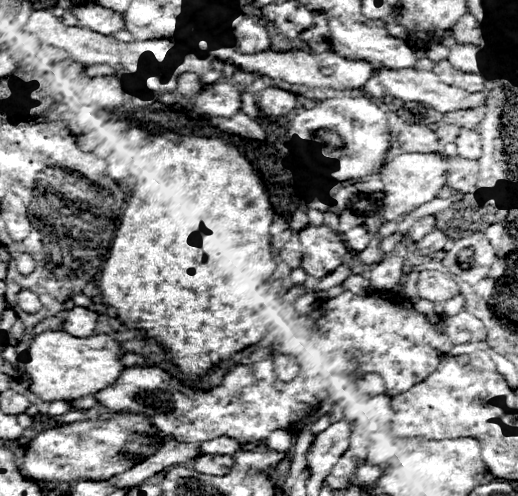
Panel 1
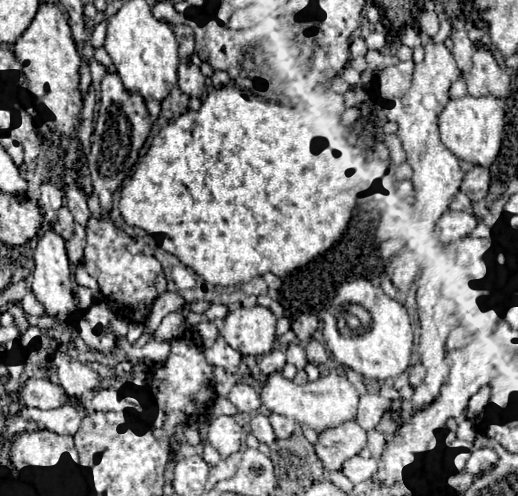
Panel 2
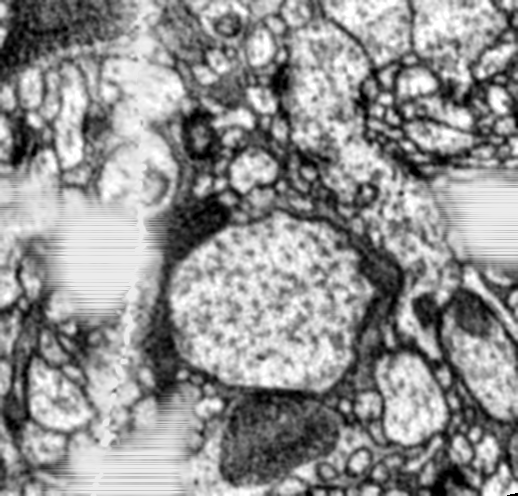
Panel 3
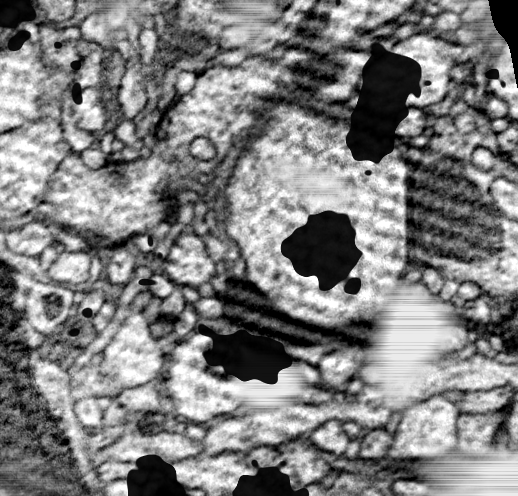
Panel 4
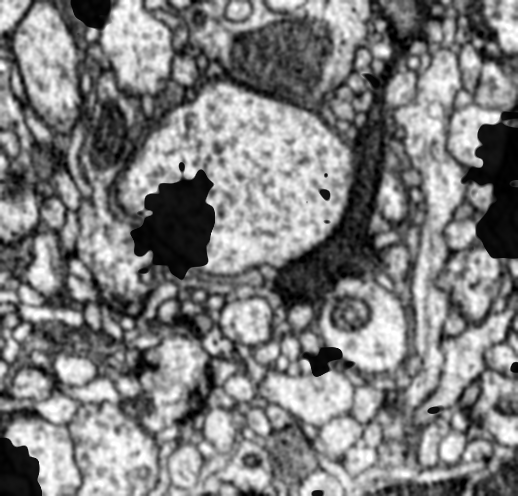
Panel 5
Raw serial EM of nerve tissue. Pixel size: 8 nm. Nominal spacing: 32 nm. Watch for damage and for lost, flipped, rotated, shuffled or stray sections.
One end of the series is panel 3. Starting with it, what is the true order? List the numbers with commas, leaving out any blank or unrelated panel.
3, 1, 4, 5, 2

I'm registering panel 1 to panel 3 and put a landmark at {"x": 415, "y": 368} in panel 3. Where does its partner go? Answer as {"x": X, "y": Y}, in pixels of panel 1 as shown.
{"x": 104, "y": 376}

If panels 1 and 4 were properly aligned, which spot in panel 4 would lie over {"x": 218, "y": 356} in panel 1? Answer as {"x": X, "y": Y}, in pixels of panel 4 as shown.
{"x": 269, "y": 137}

